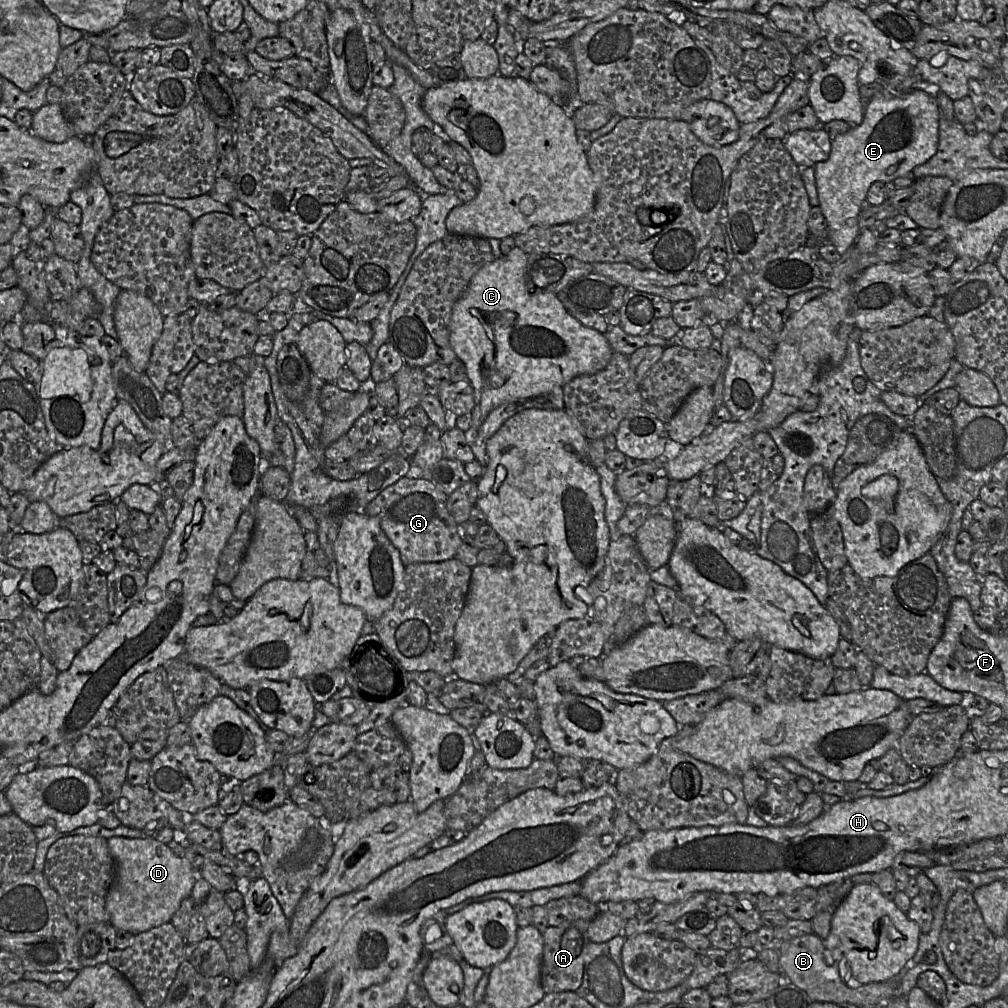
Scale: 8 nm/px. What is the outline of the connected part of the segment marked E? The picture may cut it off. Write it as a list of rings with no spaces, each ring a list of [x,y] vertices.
[[[917,88],[894,98],[874,97],[863,122],[831,142],[830,157],[814,168],[816,192],[827,222],[827,242],[844,254],[860,234],[859,214],[875,181],[893,182],[927,162],[938,150],[940,107],[933,93]]]

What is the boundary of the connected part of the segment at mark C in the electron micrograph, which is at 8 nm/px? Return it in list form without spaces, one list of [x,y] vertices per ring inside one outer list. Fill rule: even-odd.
[[[514,247],[507,255],[484,265],[452,309],[450,345],[457,359],[464,363],[474,391],[472,425],[464,432],[469,445],[475,441],[480,426],[494,408],[517,399],[561,391],[575,377],[603,370],[614,353],[604,334],[572,317],[556,294],[528,287],[527,263],[528,254]]]

